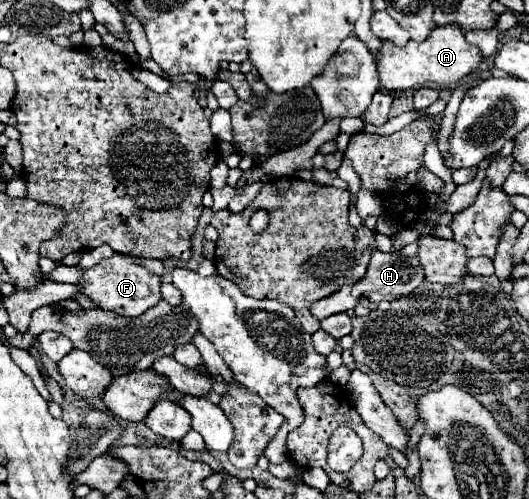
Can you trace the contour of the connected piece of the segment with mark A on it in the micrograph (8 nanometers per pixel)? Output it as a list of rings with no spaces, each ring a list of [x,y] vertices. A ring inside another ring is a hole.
[[[456,24],[438,26],[430,34],[426,42],[408,42],[404,48],[396,48],[390,42],[382,42],[380,60],[378,60],[378,76],[380,90],[386,92],[416,92],[426,86],[448,88],[450,84],[460,82],[462,78],[478,72],[480,62],[484,60],[480,48],[468,44],[464,40],[464,32]]]

